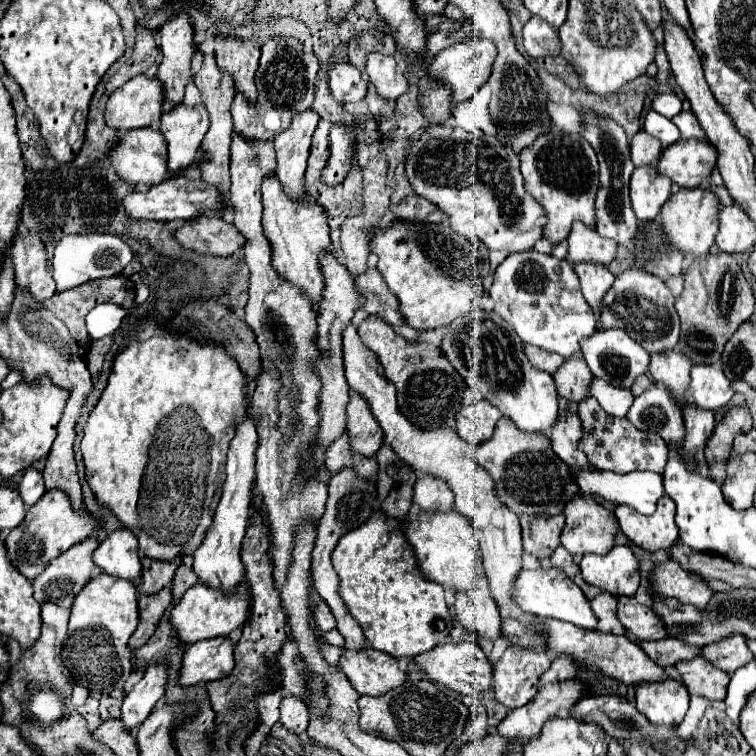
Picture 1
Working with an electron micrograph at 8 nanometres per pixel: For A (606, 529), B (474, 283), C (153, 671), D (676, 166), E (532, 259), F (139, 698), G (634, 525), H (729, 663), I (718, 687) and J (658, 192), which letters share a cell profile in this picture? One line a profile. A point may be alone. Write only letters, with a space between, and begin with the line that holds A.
A
B
C F
D
E
G
H
I
J

